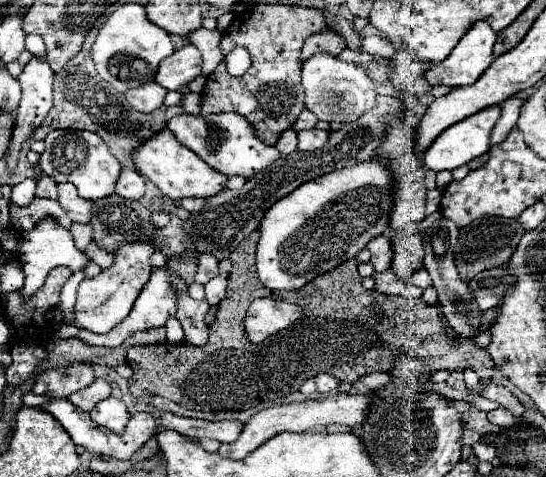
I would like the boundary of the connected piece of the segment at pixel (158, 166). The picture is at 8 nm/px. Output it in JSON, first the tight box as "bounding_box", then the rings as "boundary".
{"bounding_box":[133,129,227,201],"boundary":[[[163,129],[161,133],[149,137],[145,143],[141,143],[137,147],[137,151],[133,151],[133,165],[155,187],[159,187],[163,195],[171,197],[173,201],[179,201],[185,197],[207,199],[207,197],[223,191],[223,185],[227,183],[225,175],[217,175],[217,171],[213,171],[207,163],[201,163],[201,159],[197,159],[197,155],[193,155],[193,151],[189,151],[187,147],[181,147],[181,143],[177,143],[177,139],[173,137],[173,133],[169,129]]]}

